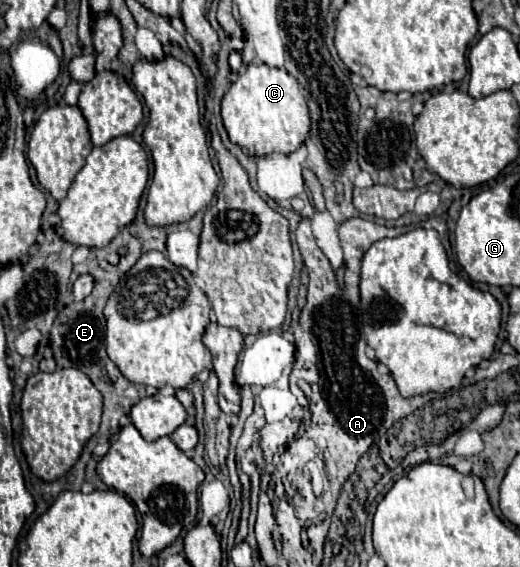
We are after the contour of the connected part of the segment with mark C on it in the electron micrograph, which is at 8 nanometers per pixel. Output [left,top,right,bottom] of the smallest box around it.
[220,64,310,156]

